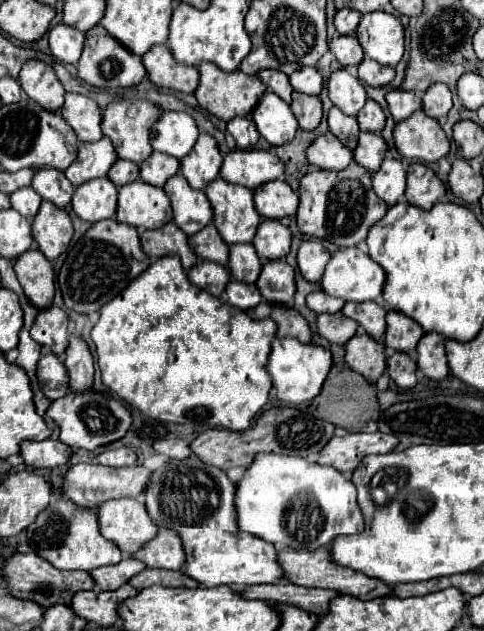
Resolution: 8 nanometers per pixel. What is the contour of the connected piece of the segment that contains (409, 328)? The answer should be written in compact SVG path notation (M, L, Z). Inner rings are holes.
M399 310L387 312L387 332L385 332L385 346L413 354L419 338L425 334L425 330L409 316L401 314Z

